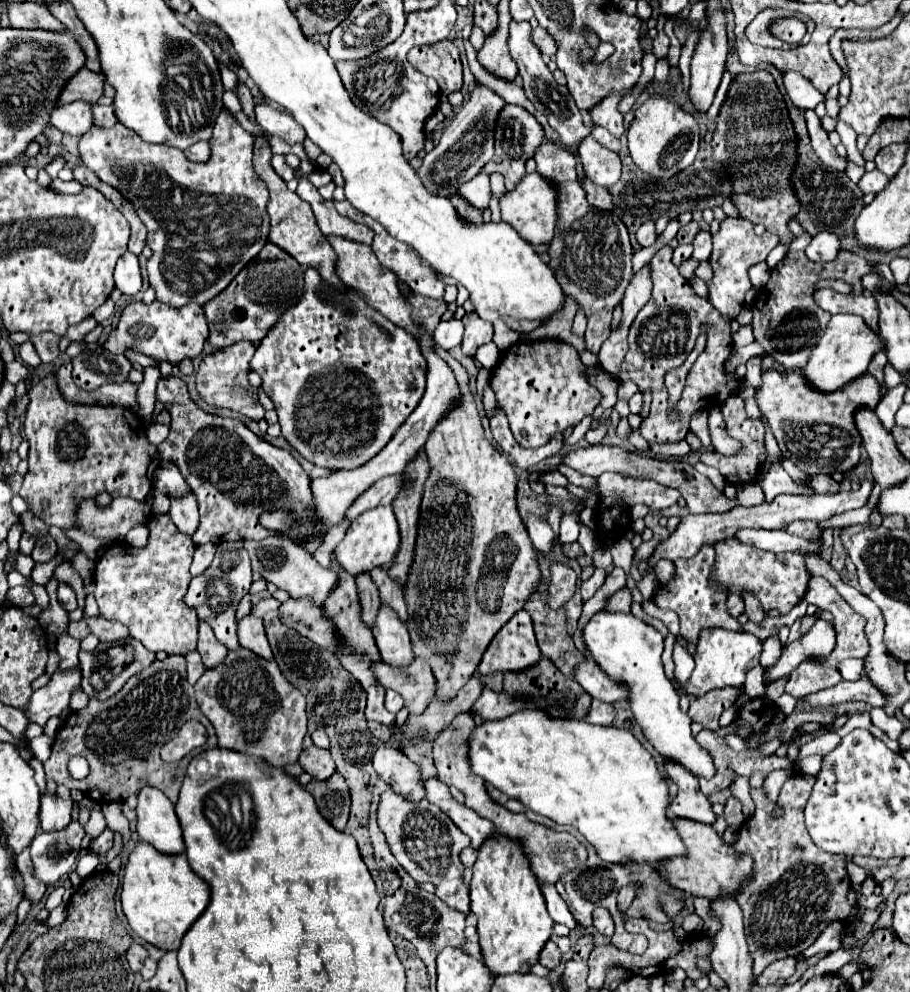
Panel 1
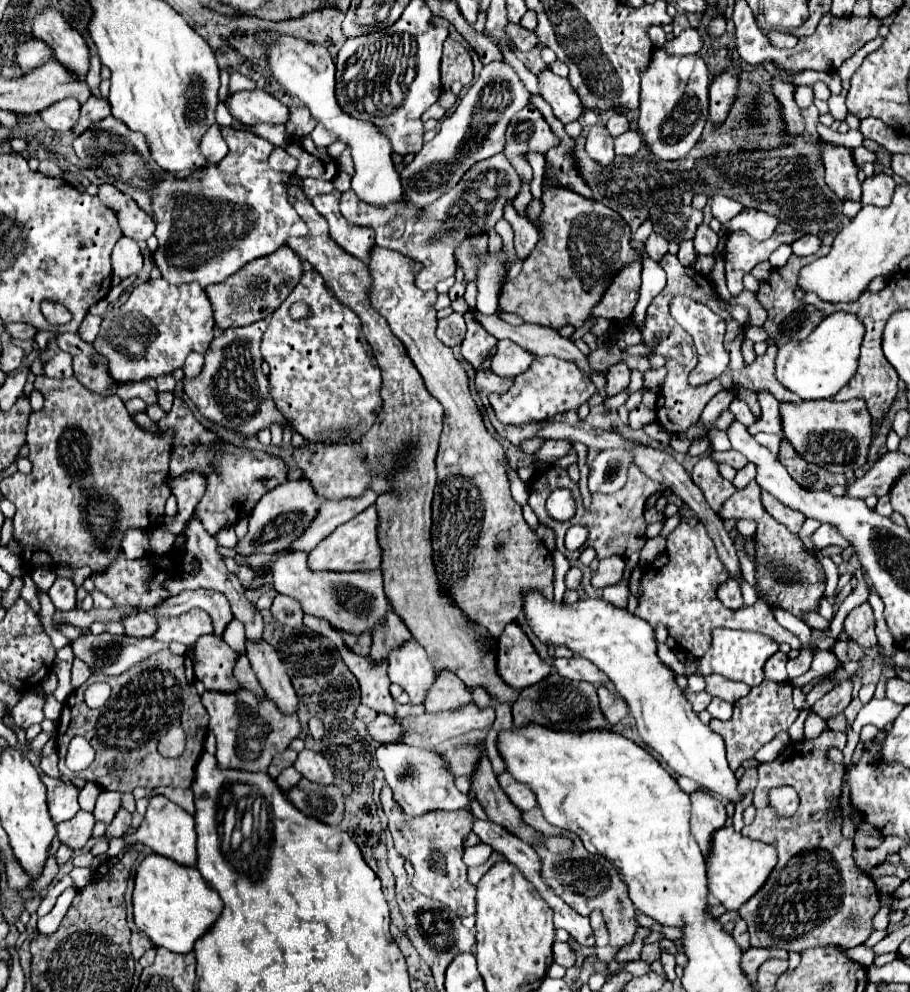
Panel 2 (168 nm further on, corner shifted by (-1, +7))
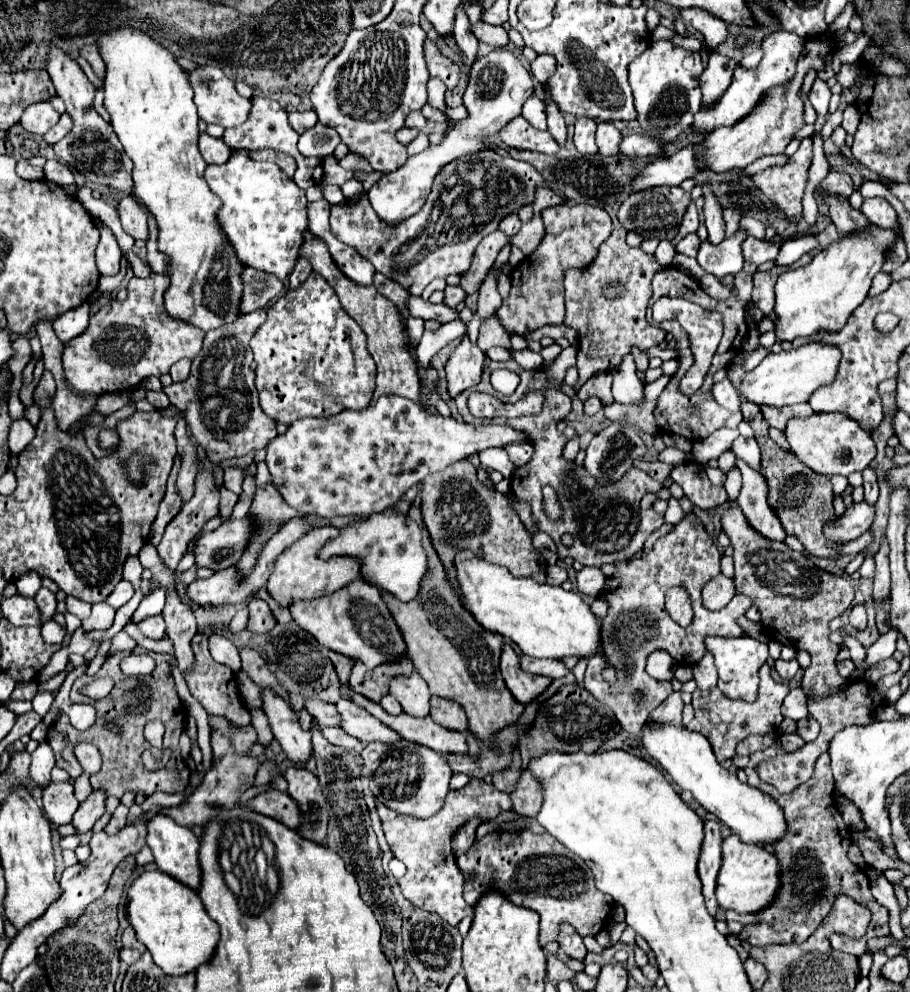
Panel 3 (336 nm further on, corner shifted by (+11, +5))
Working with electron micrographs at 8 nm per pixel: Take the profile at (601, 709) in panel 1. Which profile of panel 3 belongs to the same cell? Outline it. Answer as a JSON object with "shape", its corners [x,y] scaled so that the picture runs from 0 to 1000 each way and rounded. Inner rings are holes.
{"shape":[[[756,516],[745,528],[741,528],[741,532],[721,544],[719,554],[701,565],[692,565],[692,567],[679,567],[679,575],[675,581],[670,581],[666,585],[666,591],[662,595],[659,601],[664,601],[670,609],[670,615],[666,619],[666,623],[662,625],[662,641],[664,641],[664,657],[666,661],[670,661],[668,665],[673,665],[673,669],[677,671],[692,671],[692,683],[684,683],[681,690],[668,690],[662,683],[662,671],[664,667],[659,667],[659,661],[653,661],[651,665],[646,665],[646,673],[644,673],[644,681],[642,681],[642,692],[644,696],[664,712],[668,712],[681,734],[692,738],[692,740],[703,740],[703,734],[708,730],[708,726],[712,726],[712,720],[727,710],[734,700],[738,698],[738,690],[727,690],[723,685],[719,685],[712,677],[708,677],[708,667],[710,661],[716,655],[732,655],[743,669],[765,669],[765,665],[769,665],[776,659],[774,653],[774,641],[782,639],[782,641],[818,641],[818,635],[811,631],[811,623],[820,619],[820,615],[826,611],[826,605],[820,601],[809,601],[802,605],[802,609],[789,617],[780,617],[771,611],[769,605],[769,597],[774,593],[774,589],[789,581],[791,577],[791,556],[785,548],[785,544],[780,542],[780,538],[776,536],[771,524],[763,518]],[[749,591],[754,593],[760,609],[763,609],[763,625],[758,631],[749,633],[747,629],[743,629],[738,625],[738,621],[734,619],[732,611],[730,611],[730,601],[736,593]],[[699,694],[705,694],[708,698],[708,710],[699,710],[699,706],[695,706],[695,698],[699,698]]]}

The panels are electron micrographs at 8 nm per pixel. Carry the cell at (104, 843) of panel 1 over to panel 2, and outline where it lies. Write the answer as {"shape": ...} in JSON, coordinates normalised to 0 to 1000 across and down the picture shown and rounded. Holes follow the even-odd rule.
{"shape":[[[130,817],[130,821],[127,821],[127,825],[123,827],[123,831],[119,833],[119,837],[116,837],[116,847],[121,847],[121,845],[132,845],[141,835],[143,835],[143,831],[145,831],[145,821],[141,819],[141,817]]]}

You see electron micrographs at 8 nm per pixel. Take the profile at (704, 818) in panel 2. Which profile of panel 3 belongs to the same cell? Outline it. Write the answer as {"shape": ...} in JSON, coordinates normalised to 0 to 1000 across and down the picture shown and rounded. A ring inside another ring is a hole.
{"shape":[[[774,827],[774,847],[769,855],[769,865],[767,865],[767,881],[771,889],[771,901],[776,905],[776,915],[785,923],[789,917],[785,895],[787,895],[787,881],[791,875],[793,867],[793,857],[791,857],[791,835],[785,827]]]}

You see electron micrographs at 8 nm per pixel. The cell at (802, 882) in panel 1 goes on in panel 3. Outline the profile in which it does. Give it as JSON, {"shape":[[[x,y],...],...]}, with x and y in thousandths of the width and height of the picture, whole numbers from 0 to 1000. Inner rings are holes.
{"shape":[[[853,752],[842,754],[835,764],[833,758],[824,760],[824,768],[818,774],[822,782],[822,790],[829,794],[835,794],[840,800],[844,800],[848,806],[855,808],[855,813],[862,817],[864,825],[864,841],[848,849],[851,861],[857,871],[857,893],[851,901],[851,907],[831,919],[835,925],[833,931],[820,931],[813,940],[813,948],[824,950],[826,954],[844,954],[844,952],[868,952],[868,950],[884,950],[901,931],[901,927],[912,919],[916,903],[919,901],[934,901],[938,907],[947,913],[952,913],[958,919],[958,927],[954,933],[954,940],[947,948],[934,948],[925,944],[914,944],[912,950],[919,958],[934,960],[938,964],[947,964],[952,960],[952,948],[958,944],[976,944],[976,917],[967,913],[958,899],[956,899],[956,887],[943,873],[938,873],[930,859],[934,853],[934,837],[927,831],[919,808],[916,808],[916,784],[912,780],[912,762],[905,758],[895,772],[895,780],[888,788],[873,794],[868,800],[857,800],[853,794],[840,790],[835,782],[831,782],[833,768],[842,764],[853,762]]]}

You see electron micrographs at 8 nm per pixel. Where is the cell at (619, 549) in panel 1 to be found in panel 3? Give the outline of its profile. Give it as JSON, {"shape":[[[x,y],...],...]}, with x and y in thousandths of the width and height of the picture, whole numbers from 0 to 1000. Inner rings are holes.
{"shape":[[[736,700],[716,720],[712,726],[725,726],[725,728],[736,728],[736,730],[745,730],[749,726],[749,700]]]}

